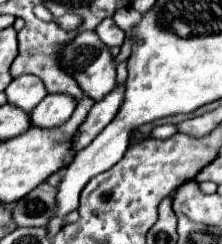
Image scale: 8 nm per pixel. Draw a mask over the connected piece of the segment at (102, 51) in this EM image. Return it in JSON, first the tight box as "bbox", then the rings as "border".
{"bbox":[63,31,117,101],"border":[[[93,31],[75,37],[63,53],[63,65],[77,79],[79,87],[95,101],[101,101],[117,83],[113,55]]]}

